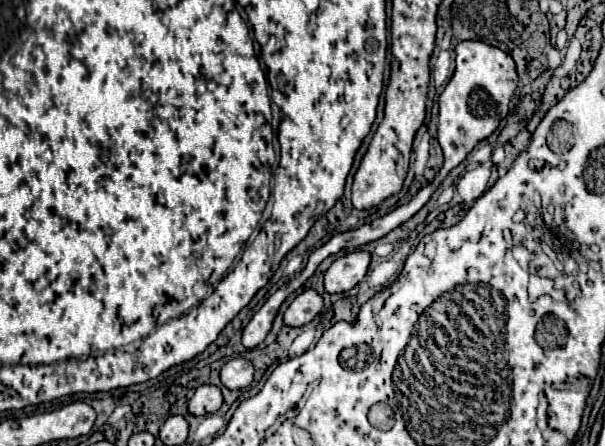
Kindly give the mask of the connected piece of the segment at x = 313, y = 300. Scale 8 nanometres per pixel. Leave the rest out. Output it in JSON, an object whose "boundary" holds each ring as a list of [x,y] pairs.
{"boundary":[[[305,289],[287,307],[283,319],[291,327],[301,327],[301,325],[313,321],[321,309],[323,309],[323,297],[315,289]]]}

